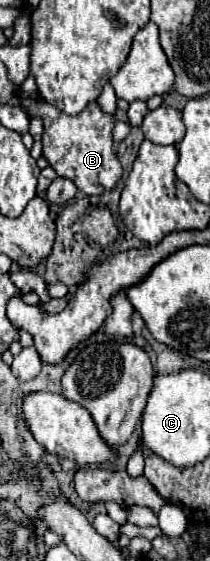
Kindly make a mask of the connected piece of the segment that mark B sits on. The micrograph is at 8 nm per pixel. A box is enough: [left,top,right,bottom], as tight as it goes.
[20,96,122,196]

